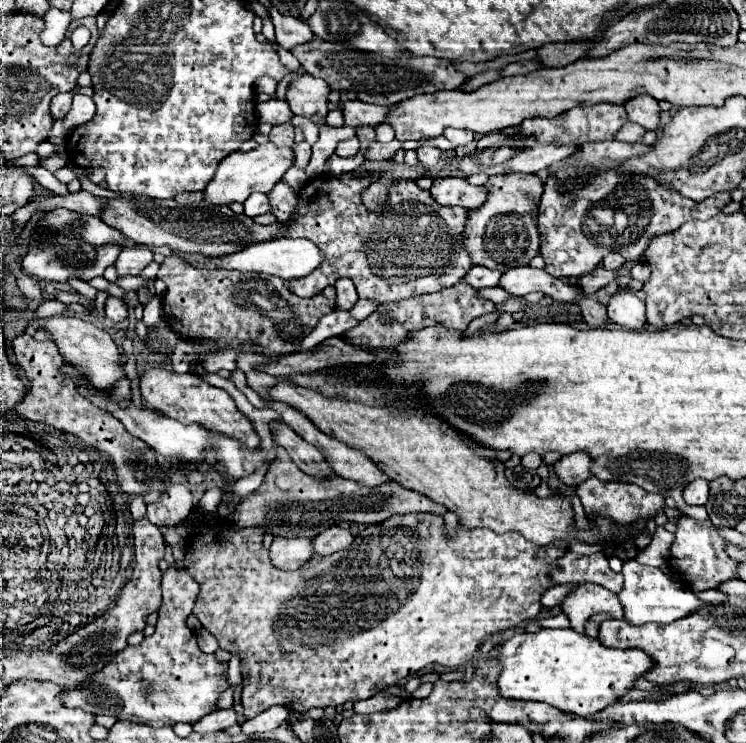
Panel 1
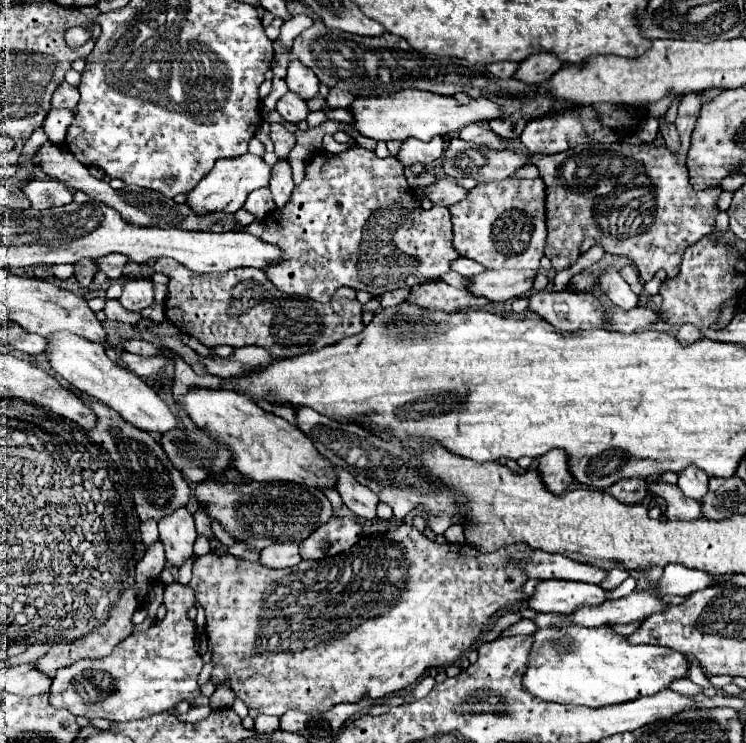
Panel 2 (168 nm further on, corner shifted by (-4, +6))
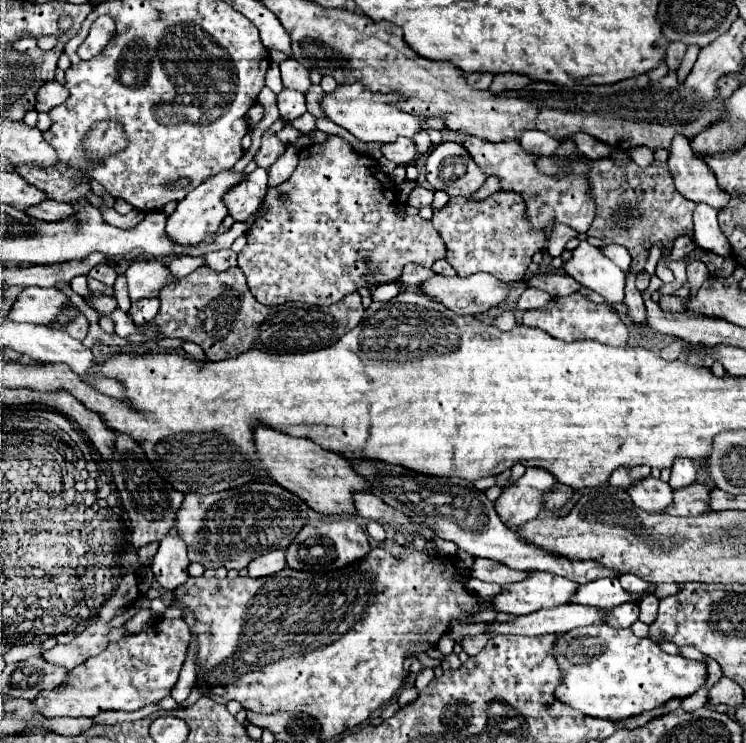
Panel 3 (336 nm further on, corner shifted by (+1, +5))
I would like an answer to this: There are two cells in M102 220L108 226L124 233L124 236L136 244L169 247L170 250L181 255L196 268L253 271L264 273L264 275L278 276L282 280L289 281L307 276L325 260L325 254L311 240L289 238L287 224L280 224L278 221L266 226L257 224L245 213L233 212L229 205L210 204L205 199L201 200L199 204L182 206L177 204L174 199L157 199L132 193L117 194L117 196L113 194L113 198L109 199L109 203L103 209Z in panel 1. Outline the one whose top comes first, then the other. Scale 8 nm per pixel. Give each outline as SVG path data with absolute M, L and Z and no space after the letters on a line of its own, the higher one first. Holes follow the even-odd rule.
M132 193L113 194L102 212L102 220L108 226L118 229L128 239L136 244L145 244L150 247L169 247L174 253L201 255L205 257L229 256L230 253L239 252L248 248L251 244L262 241L277 240L278 238L288 237L289 227L287 224L280 224L278 221L272 224L257 224L253 218L242 214L236 214L229 208L229 205L210 204L207 200L201 200L199 204L181 205L174 199L157 199L144 195Z
M278 238L277 240L262 241L251 244L239 252L230 253L229 256L205 257L201 255L180 254L190 265L196 268L206 269L233 269L241 272L260 272L264 275L278 276L282 280L289 281L307 276L325 260L325 254L317 248L311 240L303 238Z

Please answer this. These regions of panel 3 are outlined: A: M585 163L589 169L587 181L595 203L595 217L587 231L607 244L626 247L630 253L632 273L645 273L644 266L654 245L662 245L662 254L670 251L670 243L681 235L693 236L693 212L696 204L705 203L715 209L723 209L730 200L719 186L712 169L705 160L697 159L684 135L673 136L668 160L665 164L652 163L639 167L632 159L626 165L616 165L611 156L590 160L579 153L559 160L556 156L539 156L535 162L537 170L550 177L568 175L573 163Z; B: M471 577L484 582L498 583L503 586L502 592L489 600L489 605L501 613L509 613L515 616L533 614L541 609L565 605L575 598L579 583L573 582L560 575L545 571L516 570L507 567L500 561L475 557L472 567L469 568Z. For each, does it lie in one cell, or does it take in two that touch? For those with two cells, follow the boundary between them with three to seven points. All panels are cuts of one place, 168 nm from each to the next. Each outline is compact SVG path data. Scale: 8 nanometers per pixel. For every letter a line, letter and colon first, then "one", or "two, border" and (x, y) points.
A: two, border (665, 164), (671, 174), (675, 188), (696, 203)
B: two, border (534, 572), (526, 578), (506, 583), (503, 586)

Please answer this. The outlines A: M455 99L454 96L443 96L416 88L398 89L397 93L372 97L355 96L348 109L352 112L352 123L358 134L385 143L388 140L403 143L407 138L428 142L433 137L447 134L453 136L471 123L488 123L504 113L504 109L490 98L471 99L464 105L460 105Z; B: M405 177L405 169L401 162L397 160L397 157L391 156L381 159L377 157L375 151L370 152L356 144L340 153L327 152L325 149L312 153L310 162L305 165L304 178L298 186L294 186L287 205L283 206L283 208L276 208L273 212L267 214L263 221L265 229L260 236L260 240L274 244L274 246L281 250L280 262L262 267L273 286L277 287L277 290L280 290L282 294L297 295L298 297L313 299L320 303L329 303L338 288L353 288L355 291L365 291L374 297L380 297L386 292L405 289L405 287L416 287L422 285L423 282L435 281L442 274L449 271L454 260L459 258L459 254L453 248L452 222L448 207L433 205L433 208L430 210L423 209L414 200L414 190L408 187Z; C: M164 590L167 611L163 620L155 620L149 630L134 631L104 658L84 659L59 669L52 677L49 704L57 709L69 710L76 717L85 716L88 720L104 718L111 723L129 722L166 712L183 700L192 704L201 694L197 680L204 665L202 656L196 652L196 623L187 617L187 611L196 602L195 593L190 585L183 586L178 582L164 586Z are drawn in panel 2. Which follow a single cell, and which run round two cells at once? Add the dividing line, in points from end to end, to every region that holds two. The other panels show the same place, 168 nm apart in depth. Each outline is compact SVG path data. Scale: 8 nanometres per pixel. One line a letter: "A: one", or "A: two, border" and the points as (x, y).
A: one
B: one
C: one

